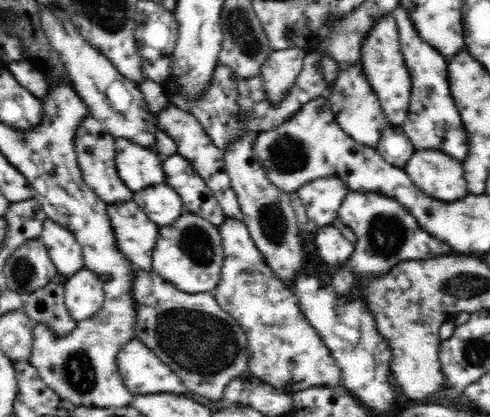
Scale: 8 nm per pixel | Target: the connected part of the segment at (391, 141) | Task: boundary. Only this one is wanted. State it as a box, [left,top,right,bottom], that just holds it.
[376,125,416,168]

